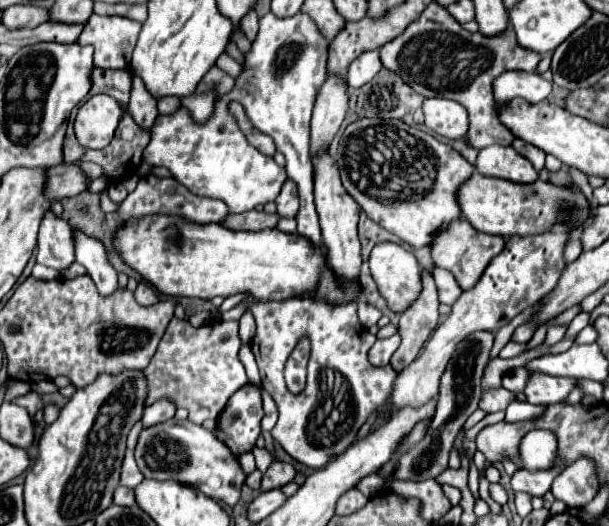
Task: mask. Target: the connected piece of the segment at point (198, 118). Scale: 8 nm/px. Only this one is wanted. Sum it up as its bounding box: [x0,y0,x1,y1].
[182,88,216,124]

